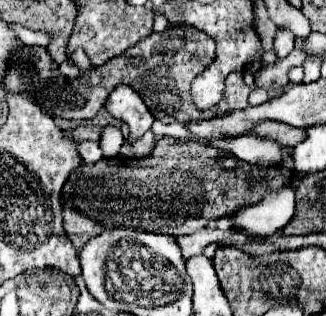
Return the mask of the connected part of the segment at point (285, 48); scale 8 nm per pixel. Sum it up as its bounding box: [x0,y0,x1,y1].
[273,28,295,58]

